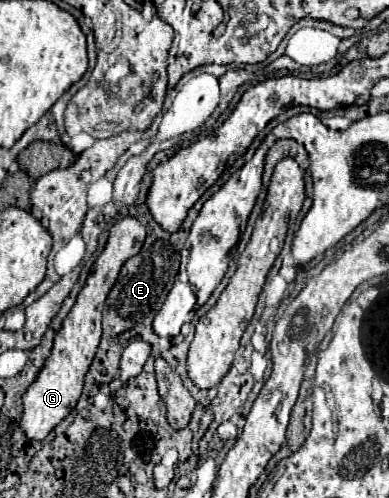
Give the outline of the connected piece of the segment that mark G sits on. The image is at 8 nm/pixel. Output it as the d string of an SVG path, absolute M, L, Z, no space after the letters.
M134 217L118 219L112 225L104 251L96 257L96 261L92 265L92 271L90 271L82 291L78 293L76 303L72 305L70 313L62 321L60 331L54 337L50 357L46 359L44 367L40 369L36 381L22 395L24 415L22 415L22 421L20 421L20 429L28 439L42 441L76 407L76 403L82 395L84 375L86 375L86 371L88 371L88 367L90 367L90 363L96 355L98 343L100 343L100 333L102 333L102 323L100 321L102 321L104 301L106 301L112 285L116 283L116 277L118 277L124 261L134 257L140 251L142 243L144 243L144 237L146 237L146 229Z

